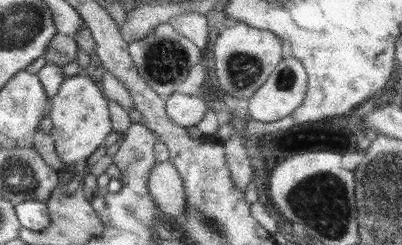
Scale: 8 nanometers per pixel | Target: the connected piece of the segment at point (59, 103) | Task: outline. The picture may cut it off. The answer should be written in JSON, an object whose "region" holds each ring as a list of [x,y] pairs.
{"region":[[[46,64],[39,73],[37,73],[37,78],[49,97],[48,109],[51,121],[53,122],[51,135],[54,139],[57,155],[60,157],[60,160],[66,164],[74,164],[79,160],[86,161],[96,149],[100,149],[105,139],[107,139],[107,135],[113,131],[113,128],[107,108],[108,98],[102,94],[100,90],[101,85],[94,83],[84,73],[75,77],[66,78],[62,68],[63,67],[54,64]]]}

